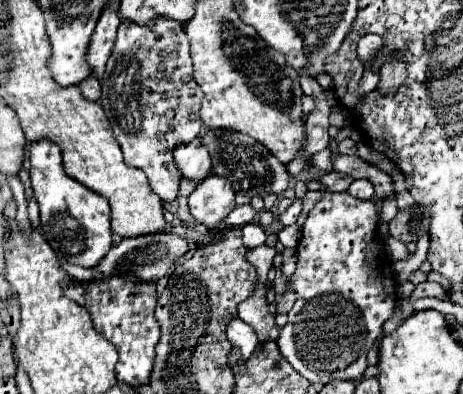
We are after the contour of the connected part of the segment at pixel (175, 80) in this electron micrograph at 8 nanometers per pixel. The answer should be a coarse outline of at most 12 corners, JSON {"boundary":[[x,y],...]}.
{"boundary":[[130,20],[100,104],[128,166],[174,202],[202,90],[176,20]]}

